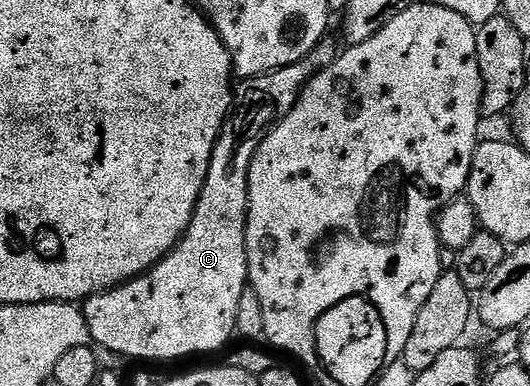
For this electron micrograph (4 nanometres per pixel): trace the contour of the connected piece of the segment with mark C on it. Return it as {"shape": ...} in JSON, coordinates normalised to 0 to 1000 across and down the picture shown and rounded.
{"shape":[[[608,98],[596,124],[589,124],[583,150],[543,176],[515,181],[509,192],[447,215],[445,251],[438,264],[440,303],[419,329],[419,347],[404,376],[392,456],[385,466],[385,487],[347,611],[321,658],[304,668],[285,699],[232,741],[221,741],[217,751],[200,751],[194,762],[162,775],[153,795],[166,839],[170,883],[179,899],[194,909],[209,907],[215,917],[232,917],[238,927],[351,927],[357,917],[396,917],[402,907],[415,904],[432,881],[434,865],[438,876],[443,863],[445,795],[453,788],[453,767],[468,746],[464,552],[472,536],[472,417],[479,412],[479,394],[504,339],[530,316],[555,277],[570,228],[579,223],[594,192],[636,155],[642,117],[638,119],[640,101],[632,98]]]}

